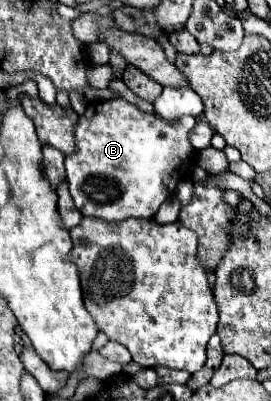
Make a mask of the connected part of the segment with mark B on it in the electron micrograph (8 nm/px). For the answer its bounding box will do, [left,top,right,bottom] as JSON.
[65,98,195,222]

